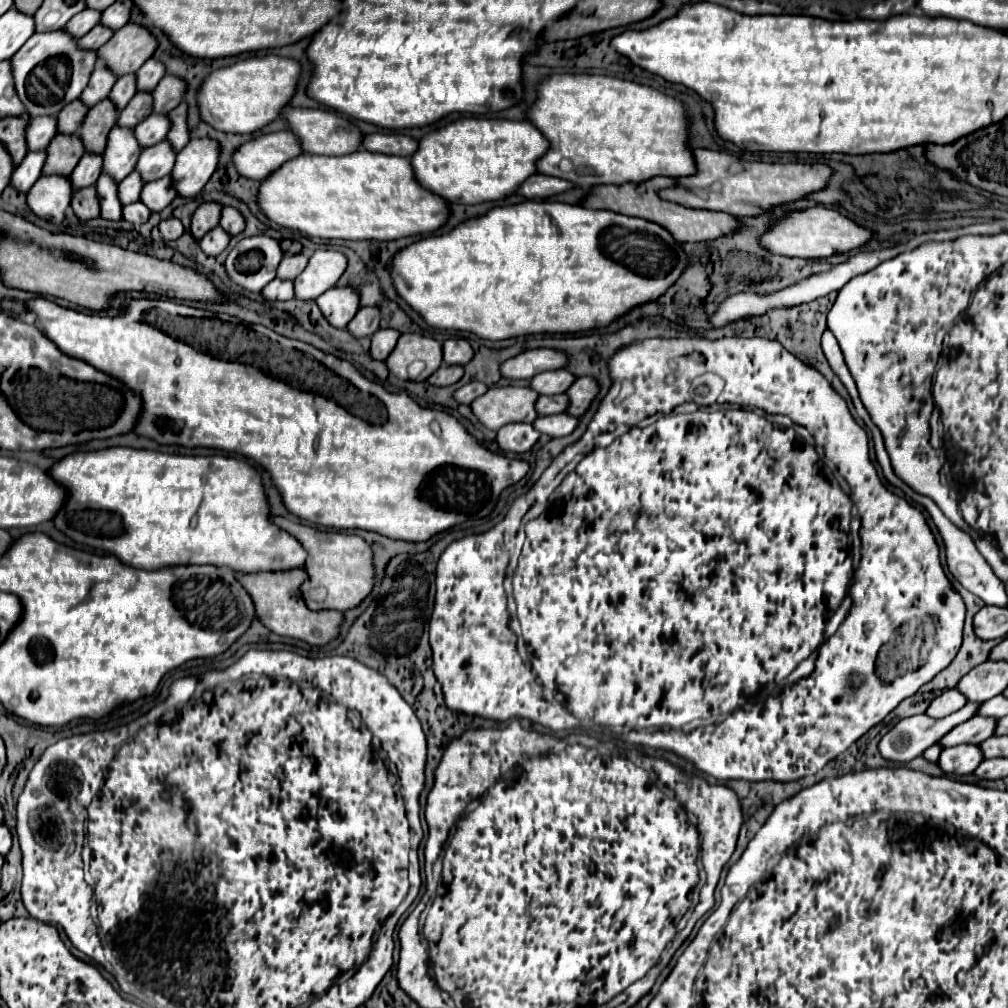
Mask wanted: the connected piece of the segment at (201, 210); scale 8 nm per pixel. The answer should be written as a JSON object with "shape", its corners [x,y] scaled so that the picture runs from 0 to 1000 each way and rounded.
{"shape":[[[200,201],[190,215],[190,233],[194,237],[200,237],[210,225],[216,223],[218,211],[220,211],[218,201]]]}

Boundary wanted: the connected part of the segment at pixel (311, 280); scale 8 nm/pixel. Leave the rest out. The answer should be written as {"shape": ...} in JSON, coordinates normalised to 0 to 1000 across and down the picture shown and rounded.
{"shape":[[[315,247],[308,255],[306,265],[292,277],[294,297],[315,297],[321,289],[331,285],[345,265],[341,251],[331,247]]]}

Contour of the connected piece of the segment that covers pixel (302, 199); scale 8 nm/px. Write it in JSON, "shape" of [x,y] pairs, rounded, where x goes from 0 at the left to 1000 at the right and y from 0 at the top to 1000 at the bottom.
{"shape":[[[363,148],[339,156],[294,156],[260,180],[256,201],[262,213],[280,225],[296,227],[306,235],[341,239],[391,239],[431,231],[446,215],[444,199],[413,184],[405,156],[377,154]]]}

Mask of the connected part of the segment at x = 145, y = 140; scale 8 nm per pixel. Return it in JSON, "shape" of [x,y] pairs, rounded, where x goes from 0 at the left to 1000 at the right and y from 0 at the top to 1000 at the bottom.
{"shape":[[[153,112],[135,124],[135,136],[137,136],[139,144],[149,146],[149,144],[155,144],[157,140],[165,138],[169,126],[171,126],[171,122],[169,122],[167,114]]]}

